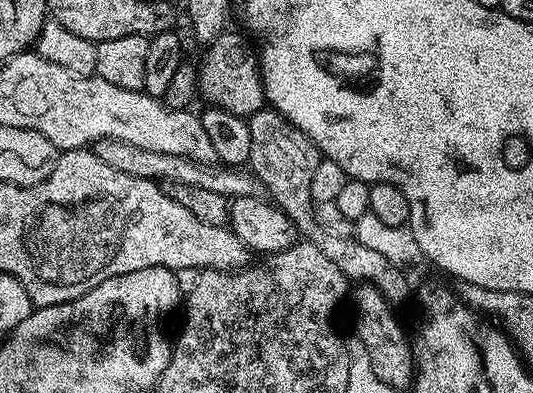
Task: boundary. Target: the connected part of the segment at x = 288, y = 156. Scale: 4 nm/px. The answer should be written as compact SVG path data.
M271 109L255 111L253 115L247 116L247 120L250 129L248 158L250 170L264 184L271 202L292 218L297 232L307 242L318 245L318 249L322 249L322 253L326 253L326 257L330 257L330 261L334 261L334 265L342 269L342 273L349 281L363 281L365 284L377 287L393 305L406 302L408 279L399 266L382 257L377 250L366 249L352 235L330 237L330 233L326 233L316 223L310 181L318 162L318 152L312 146L310 137L306 137L306 133L302 133L302 129L294 126L289 119L283 119L278 112Z

